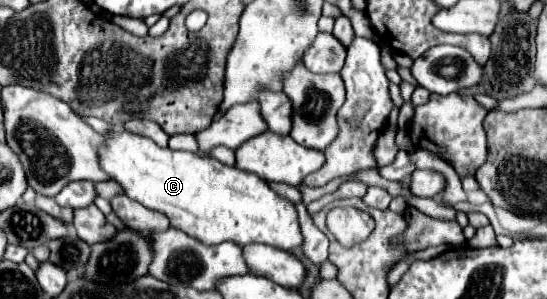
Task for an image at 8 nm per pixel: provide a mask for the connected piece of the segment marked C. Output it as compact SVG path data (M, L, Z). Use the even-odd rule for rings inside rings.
M115 128L103 134L103 144L97 152L101 168L123 188L125 196L145 208L167 214L173 228L181 228L203 244L231 240L239 246L267 244L287 252L303 246L295 204L279 196L267 180L261 180L253 172L225 166L197 152L159 148L145 136Z

